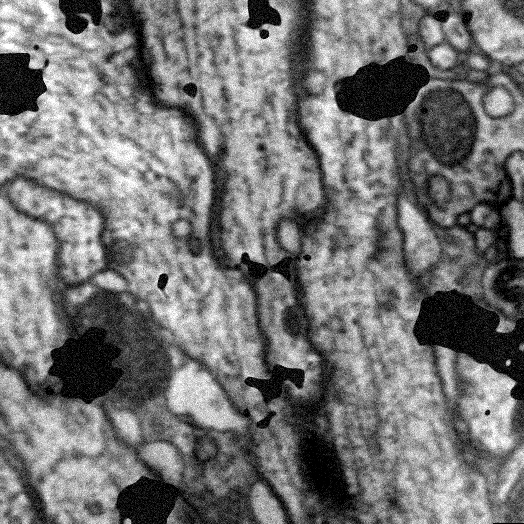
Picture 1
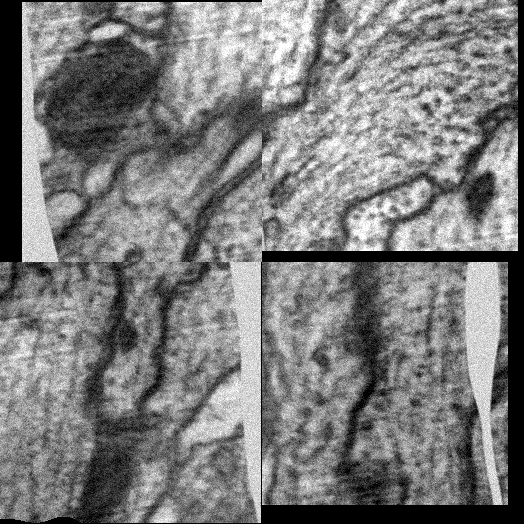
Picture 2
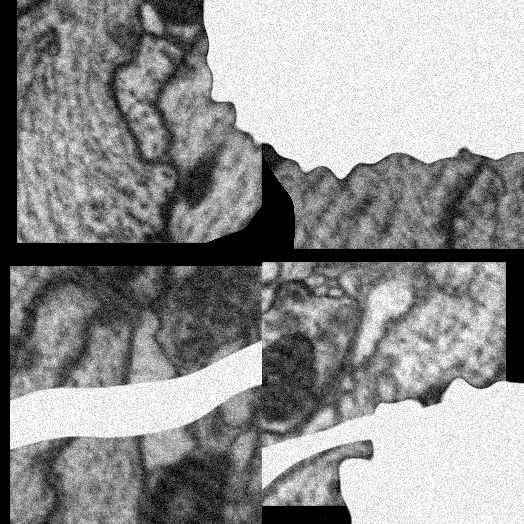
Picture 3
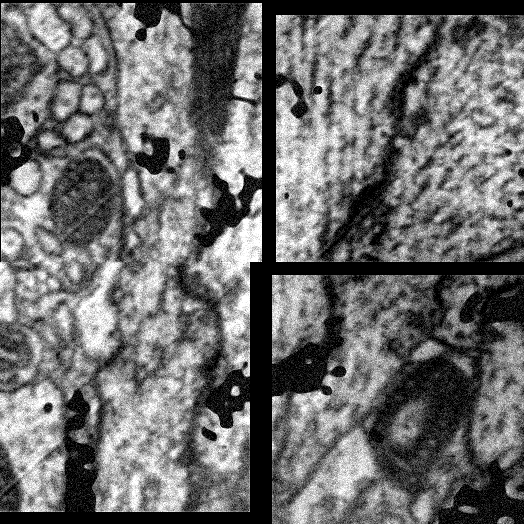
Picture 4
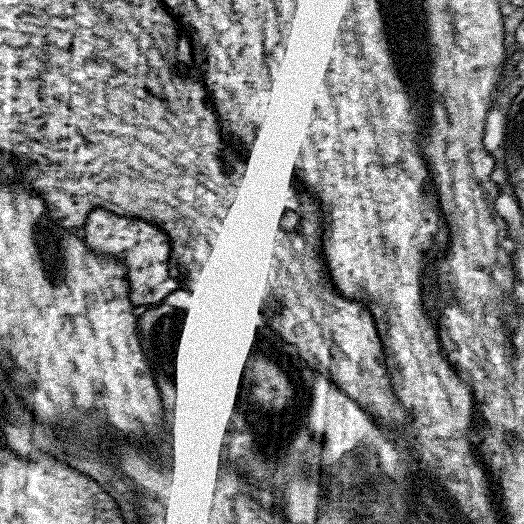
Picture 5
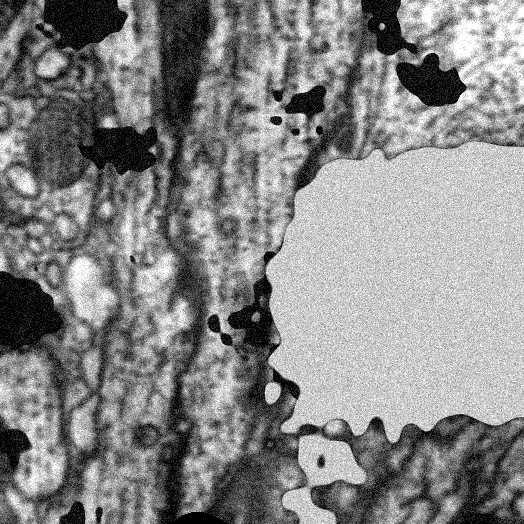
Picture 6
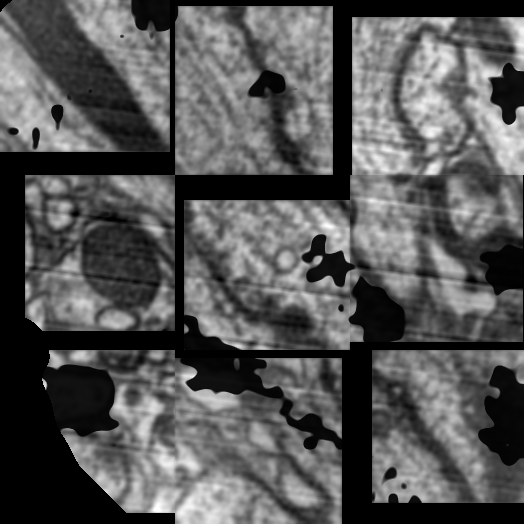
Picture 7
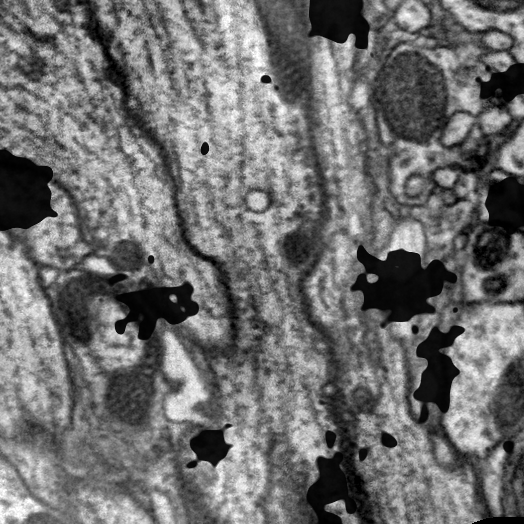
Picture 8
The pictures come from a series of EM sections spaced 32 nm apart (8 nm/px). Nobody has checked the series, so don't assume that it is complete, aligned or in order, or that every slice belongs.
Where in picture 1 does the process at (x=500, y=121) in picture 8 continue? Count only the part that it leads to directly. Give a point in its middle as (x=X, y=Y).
(x=517, y=165)

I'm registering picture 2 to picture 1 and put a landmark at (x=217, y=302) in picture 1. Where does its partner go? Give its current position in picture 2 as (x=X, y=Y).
(x=203, y=316)

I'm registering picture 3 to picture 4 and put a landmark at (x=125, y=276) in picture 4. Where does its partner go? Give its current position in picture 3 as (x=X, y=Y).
(x=384, y=346)

